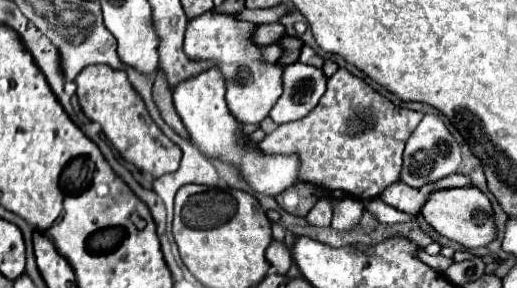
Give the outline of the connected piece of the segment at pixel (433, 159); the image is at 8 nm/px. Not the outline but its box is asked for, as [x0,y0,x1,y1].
[401,115,461,187]

